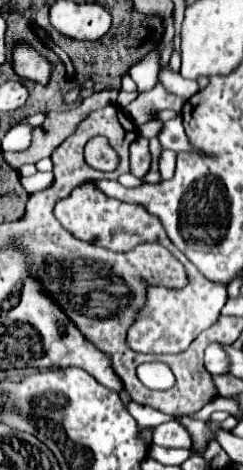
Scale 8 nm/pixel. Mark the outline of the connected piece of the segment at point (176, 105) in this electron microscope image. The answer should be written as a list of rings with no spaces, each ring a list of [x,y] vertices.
[[[158,83],[152,91],[140,93],[140,97],[136,101],[132,101],[128,107],[124,107],[124,113],[130,117],[130,121],[140,125],[140,123],[152,121],[156,111],[160,111],[160,109],[174,109],[176,113],[180,113],[184,101],[186,99],[182,99],[182,97],[168,95],[164,91],[164,87]]]

